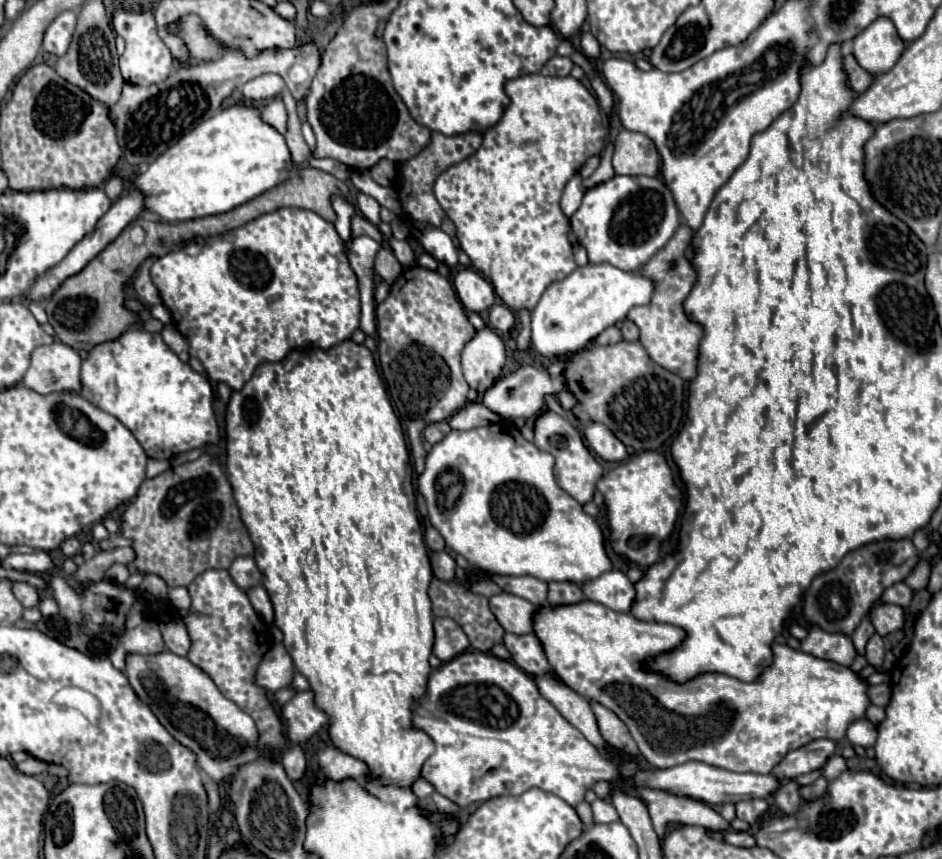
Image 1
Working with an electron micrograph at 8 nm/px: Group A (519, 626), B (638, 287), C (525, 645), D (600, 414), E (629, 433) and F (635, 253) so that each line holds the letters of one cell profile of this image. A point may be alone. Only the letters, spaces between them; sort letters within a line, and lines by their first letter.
A
B
C
D E
F

